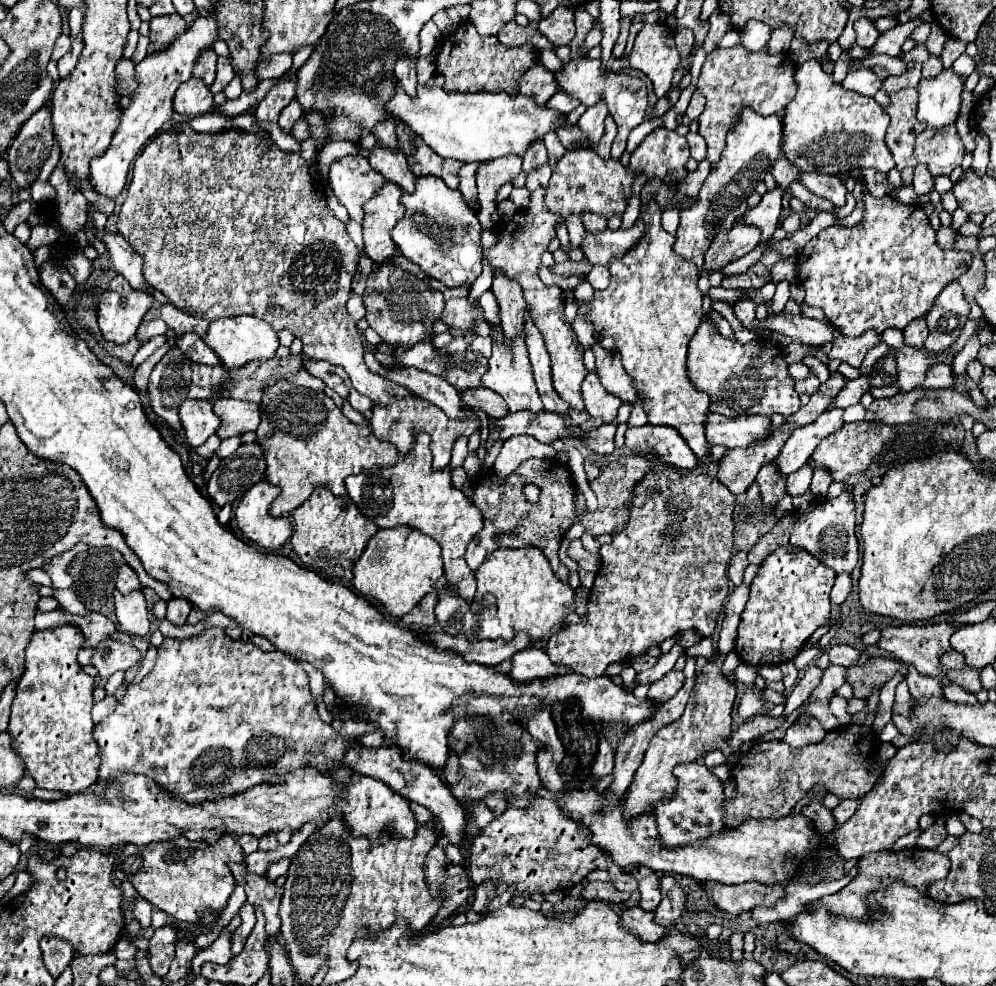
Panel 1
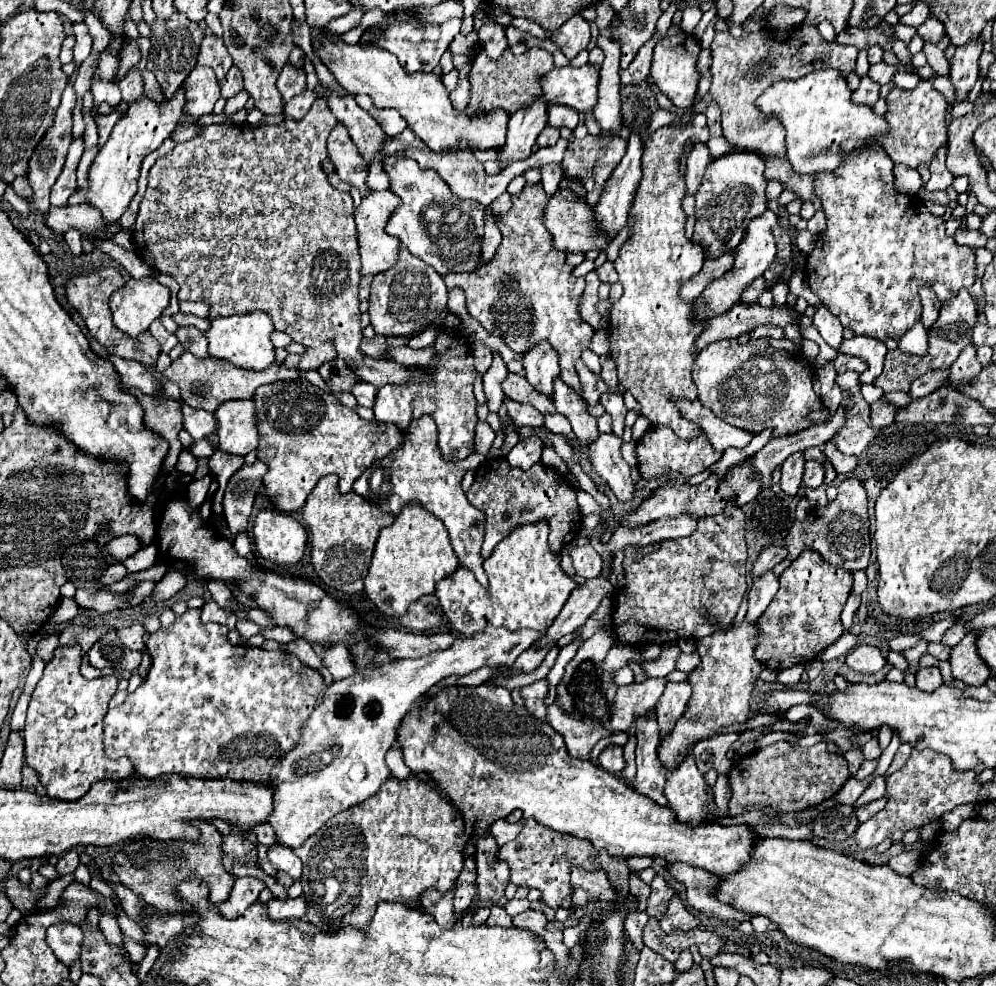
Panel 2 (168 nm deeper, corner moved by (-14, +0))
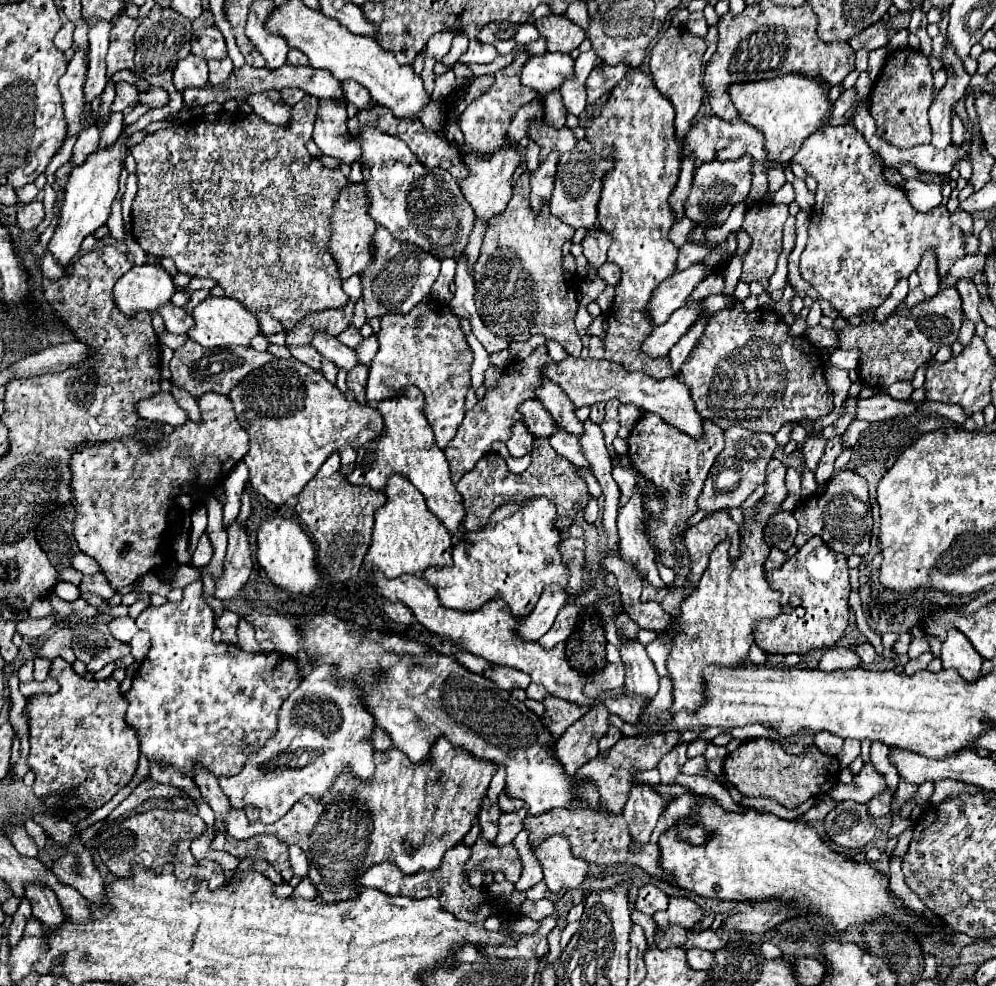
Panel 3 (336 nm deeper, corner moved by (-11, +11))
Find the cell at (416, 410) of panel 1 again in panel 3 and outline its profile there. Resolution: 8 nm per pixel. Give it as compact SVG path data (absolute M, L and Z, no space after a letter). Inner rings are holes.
M427 296L409 314L385 314L381 318L381 330L377 334L377 340L379 340L379 352L369 366L367 400L381 402L387 398L395 398L399 390L405 386L416 386L425 394L425 416L435 434L435 442L439 448L445 448L447 442L455 436L465 416L465 392L471 384L469 368L473 362L473 354L465 342L465 334L459 328L459 318L451 314L447 304L439 304Z

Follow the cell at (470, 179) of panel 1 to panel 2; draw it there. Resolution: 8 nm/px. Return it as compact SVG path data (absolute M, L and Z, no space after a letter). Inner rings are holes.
M486 207L484 211L484 245L482 245L482 263L490 261L500 245L500 233L498 233L498 225L494 221L494 213L490 211L490 207Z

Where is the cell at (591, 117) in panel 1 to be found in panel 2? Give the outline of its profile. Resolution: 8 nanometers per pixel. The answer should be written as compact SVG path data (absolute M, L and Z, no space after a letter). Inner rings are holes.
M598 36L596 46L602 47L606 59L600 67L600 85L598 85L598 103L592 109L602 131L620 131L624 129L622 119L622 101L620 101L620 43Z

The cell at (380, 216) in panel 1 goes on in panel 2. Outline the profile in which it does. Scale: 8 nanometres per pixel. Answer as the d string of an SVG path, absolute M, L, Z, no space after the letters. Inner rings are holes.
M372 191L368 197L362 199L360 207L356 209L356 225L358 225L358 245L360 245L360 257L362 257L362 275L376 275L380 271L390 269L398 261L400 243L396 237L390 237L386 233L386 221L390 221L390 213L394 213L394 207L398 207L398 195L394 191Z

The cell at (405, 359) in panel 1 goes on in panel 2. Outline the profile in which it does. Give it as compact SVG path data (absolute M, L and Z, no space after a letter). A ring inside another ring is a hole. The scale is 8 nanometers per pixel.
M374 335L372 339L362 341L362 353L370 355L374 359L380 359L386 353L386 349L388 349L388 341L382 335Z

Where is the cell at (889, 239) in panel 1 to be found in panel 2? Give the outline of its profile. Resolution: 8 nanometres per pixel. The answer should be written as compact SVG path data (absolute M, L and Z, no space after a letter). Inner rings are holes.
M876 145L876 147L870 147L870 149L862 149L862 151L850 153L848 161L842 163L834 173L818 173L818 175L816 175L814 191L816 191L816 195L818 195L820 201L822 201L822 210L827 216L827 228L826 231L822 231L822 233L818 235L816 249L808 255L806 269L804 269L804 271L806 271L808 285L812 287L812 291L824 301L824 305L828 307L828 311L830 311L832 315L836 315L844 327L852 329L854 335L866 335L866 337L872 337L872 339L878 339L878 341L886 341L886 339L890 339L890 337L892 337L892 339L900 339L908 329L914 327L914 323L920 321L920 317L922 317L922 301L920 301L920 297L918 297L918 289L920 289L922 285L930 285L930 289L938 295L940 301L948 301L950 297L956 297L962 287L968 289L968 287L976 281L974 251L972 251L970 247L958 245L952 237L948 237L946 231L944 231L944 219L932 215L932 213L930 213L926 207L922 207L920 203L914 203L916 197L906 195L906 193L898 193L898 189L894 187L892 167L894 167L894 163L890 161L890 157L886 157L886 151L884 151L884 149L878 149L878 145Z

